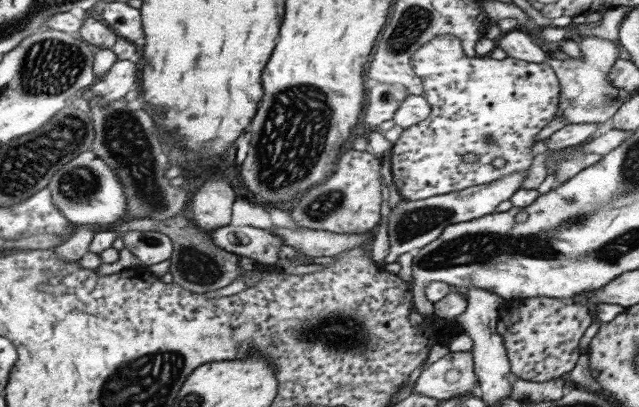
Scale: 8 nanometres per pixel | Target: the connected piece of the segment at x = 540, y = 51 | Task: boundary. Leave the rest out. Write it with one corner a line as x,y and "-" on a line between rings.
516,29
502,33
496,40
495,46
500,48
507,57
531,63
546,61
545,48
537,46
530,35

